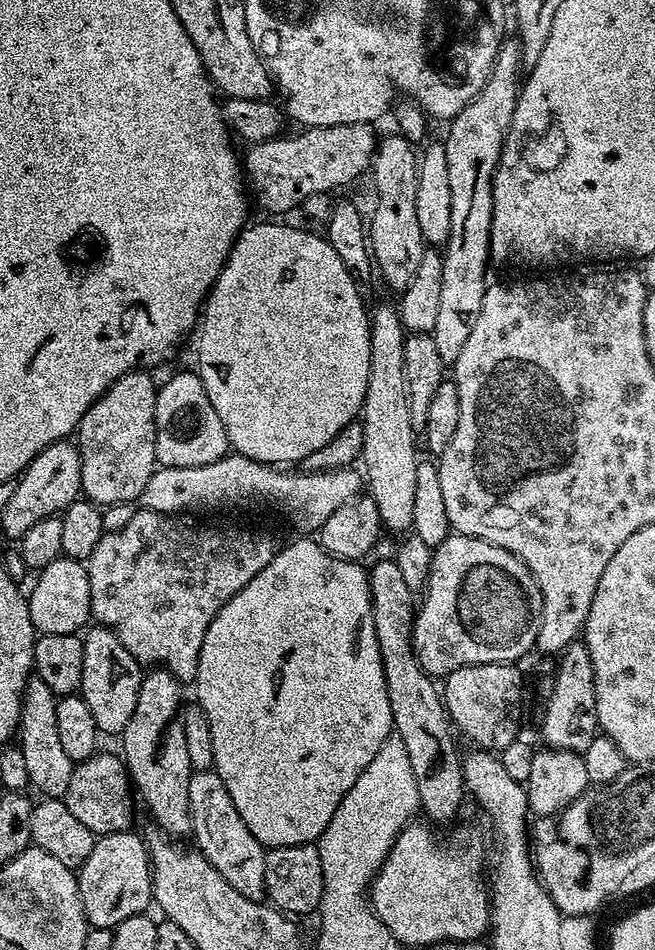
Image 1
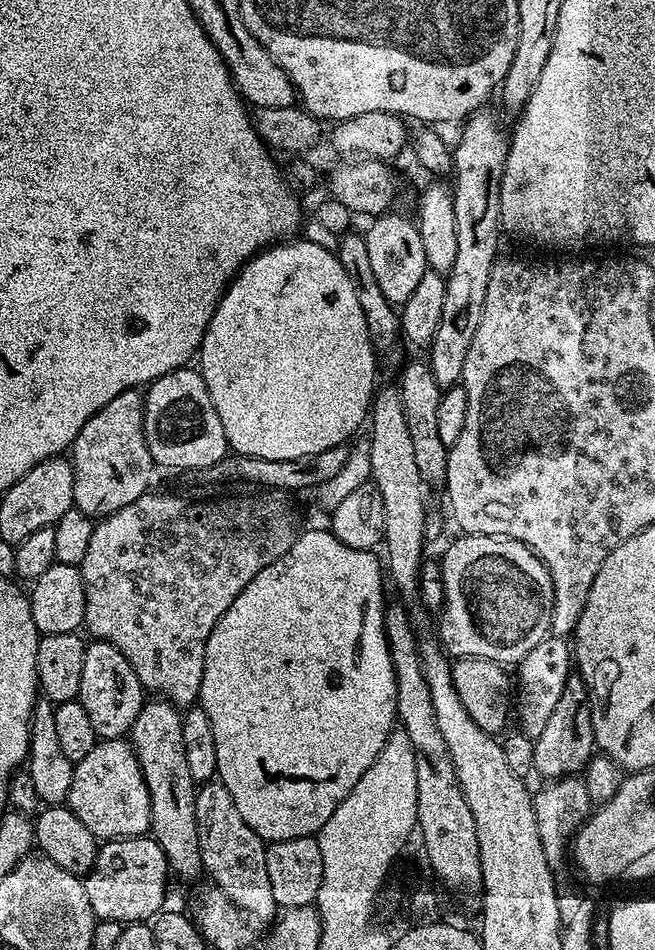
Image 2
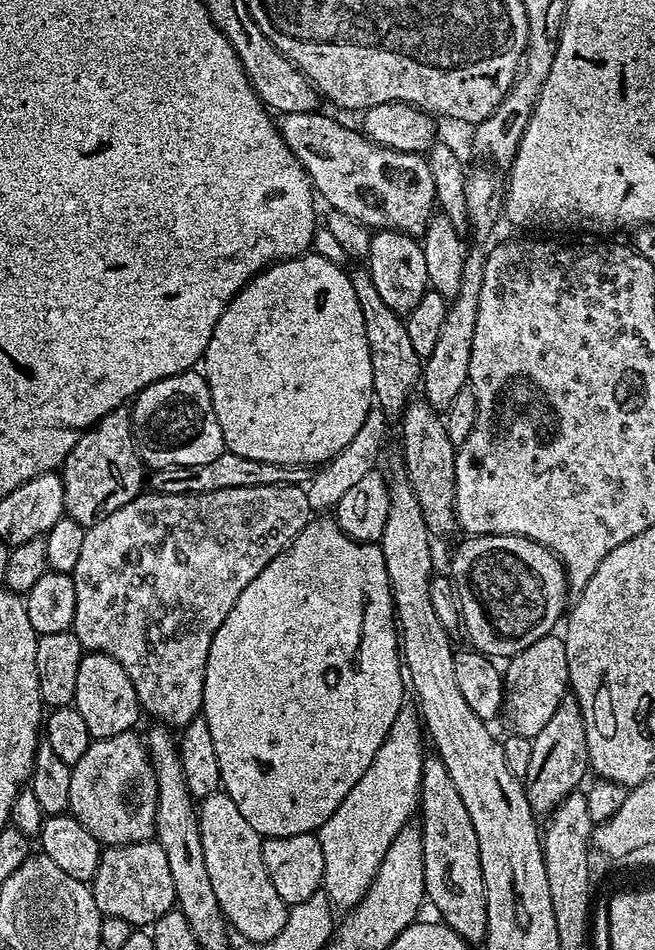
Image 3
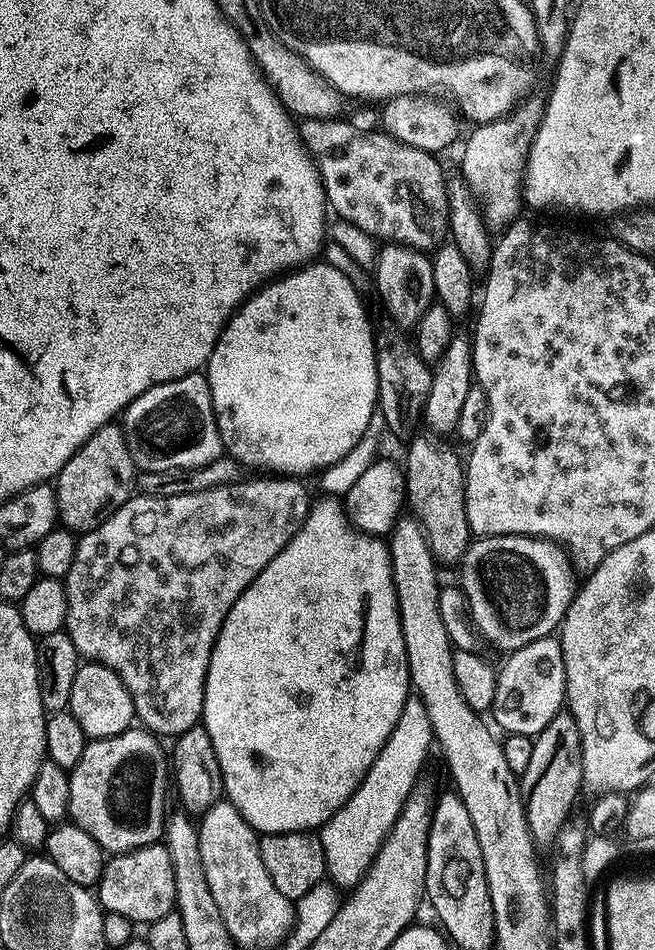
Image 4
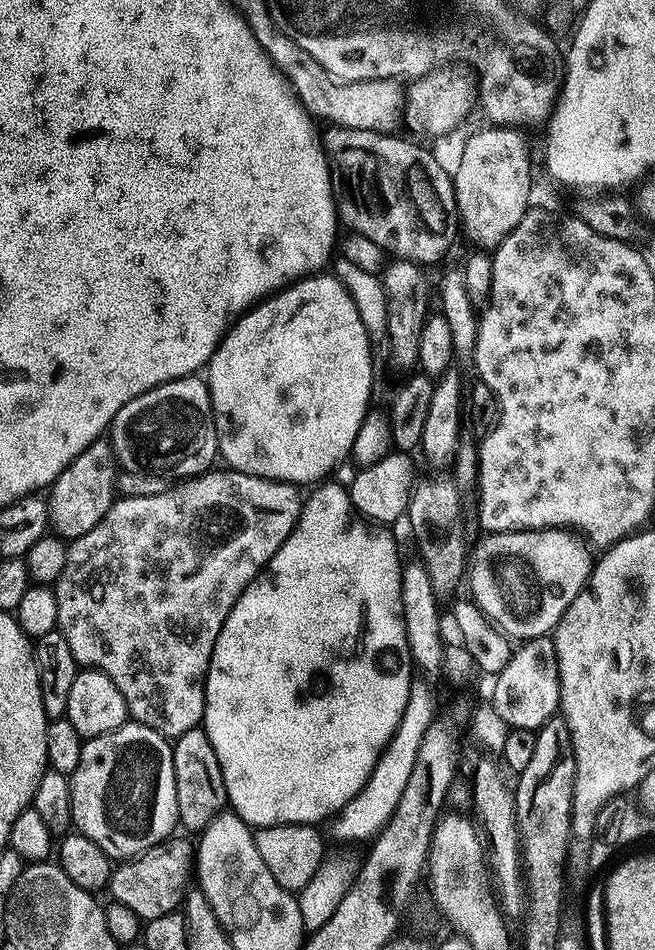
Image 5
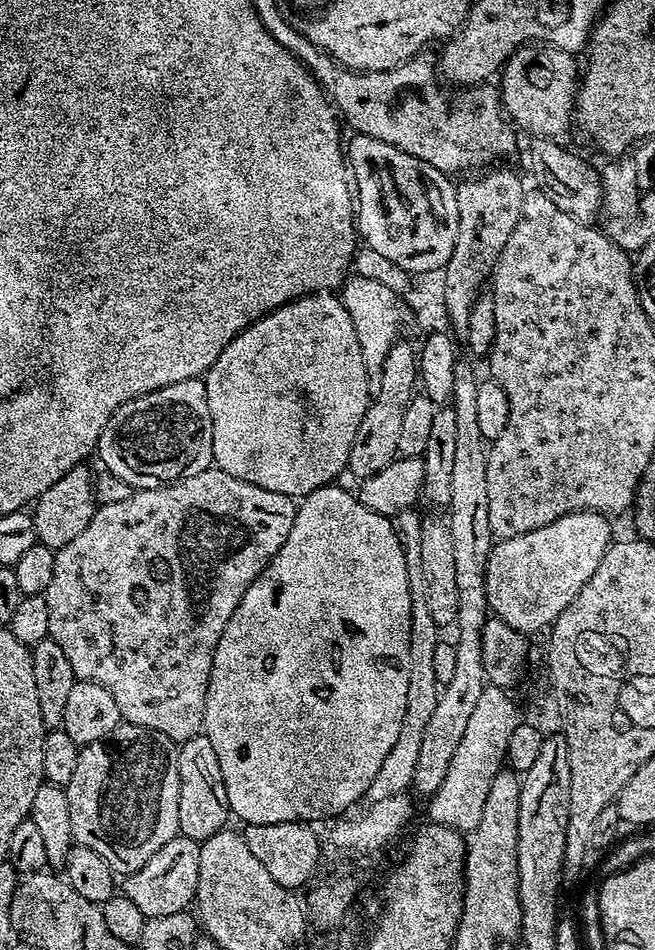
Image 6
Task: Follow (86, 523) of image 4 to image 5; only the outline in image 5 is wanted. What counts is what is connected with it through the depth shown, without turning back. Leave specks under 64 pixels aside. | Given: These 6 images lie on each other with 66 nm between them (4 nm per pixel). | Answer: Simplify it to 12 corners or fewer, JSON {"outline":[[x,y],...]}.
{"outline":[[95,440],[47,489],[65,542],[112,509],[118,465]]}

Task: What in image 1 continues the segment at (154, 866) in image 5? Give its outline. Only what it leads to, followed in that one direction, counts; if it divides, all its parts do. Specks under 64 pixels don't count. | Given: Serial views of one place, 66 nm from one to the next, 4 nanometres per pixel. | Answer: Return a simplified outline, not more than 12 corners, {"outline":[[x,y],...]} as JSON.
{"outline":[[136,830],[97,836],[78,870],[89,925],[115,929],[152,899]]}

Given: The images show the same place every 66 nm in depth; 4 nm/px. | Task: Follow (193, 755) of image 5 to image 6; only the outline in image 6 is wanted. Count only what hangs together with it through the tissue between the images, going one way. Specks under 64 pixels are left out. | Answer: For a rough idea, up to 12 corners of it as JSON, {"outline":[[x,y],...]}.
{"outline":[[210,738],[183,741],[179,835],[203,842],[230,820]]}

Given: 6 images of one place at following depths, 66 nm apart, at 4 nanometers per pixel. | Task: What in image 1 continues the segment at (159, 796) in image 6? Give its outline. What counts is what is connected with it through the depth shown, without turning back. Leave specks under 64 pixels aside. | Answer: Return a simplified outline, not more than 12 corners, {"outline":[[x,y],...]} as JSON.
{"outline":[[123,759],[79,761],[64,805],[104,836],[133,827]]}

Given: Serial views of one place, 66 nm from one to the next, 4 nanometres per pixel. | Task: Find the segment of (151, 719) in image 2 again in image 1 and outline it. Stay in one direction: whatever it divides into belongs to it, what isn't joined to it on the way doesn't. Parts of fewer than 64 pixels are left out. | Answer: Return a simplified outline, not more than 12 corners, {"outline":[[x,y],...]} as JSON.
{"outline":[[143,673],[122,734],[135,795],[169,838],[192,836],[181,681]]}

